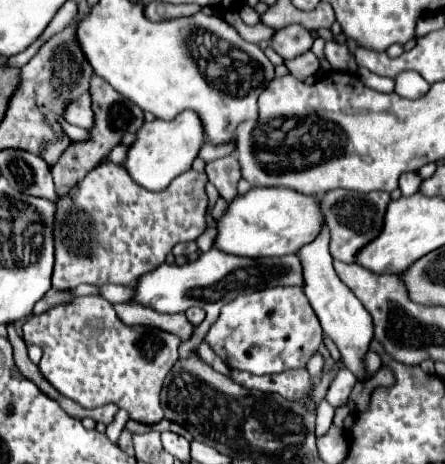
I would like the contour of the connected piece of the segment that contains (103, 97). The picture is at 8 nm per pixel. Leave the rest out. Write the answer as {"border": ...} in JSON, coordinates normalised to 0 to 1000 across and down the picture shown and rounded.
{"border":[[[222,164],[204,168],[200,203],[209,211],[213,259],[209,259],[209,276],[200,280],[196,306],[160,306],[155,323],[146,323],[146,332],[137,332],[137,341],[115,358],[115,375],[119,375],[124,405],[128,405],[133,422],[155,418],[155,409],[164,401],[173,401],[173,392],[182,392],[182,384],[191,384],[191,375],[200,366],[209,366],[213,358],[222,358],[245,336],[245,328],[263,310],[272,310],[272,297],[285,284],[303,289],[321,272],[321,263],[326,263],[321,237],[303,220],[294,220],[290,211],[276,211],[272,203],[263,203],[231,168],[222,168]]]}

